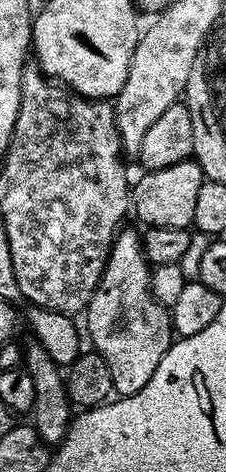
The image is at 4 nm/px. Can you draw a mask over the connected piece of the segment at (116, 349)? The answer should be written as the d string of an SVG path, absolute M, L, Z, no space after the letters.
M127 228L121 229L112 241L112 251L108 253L96 291L90 296L86 307L88 334L92 337L91 349L100 354L102 360L106 360L106 368L110 368L113 391L120 396L137 394L142 392L142 388L146 388L146 384L150 384L150 376L154 376L158 364L162 364L162 356L166 356L174 341L169 307L163 306L152 292L153 271L144 254L141 235Z

